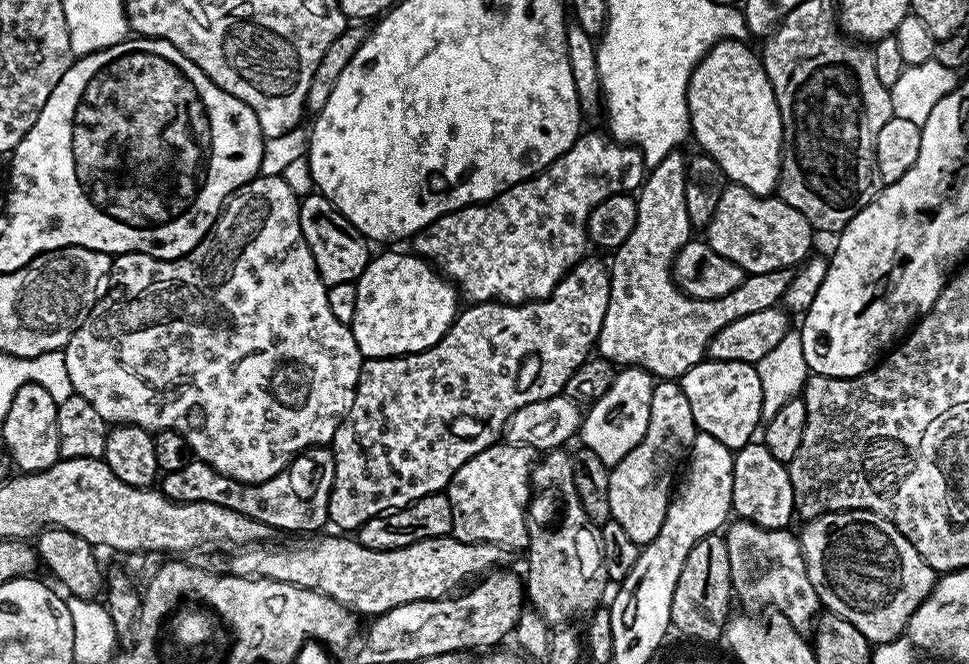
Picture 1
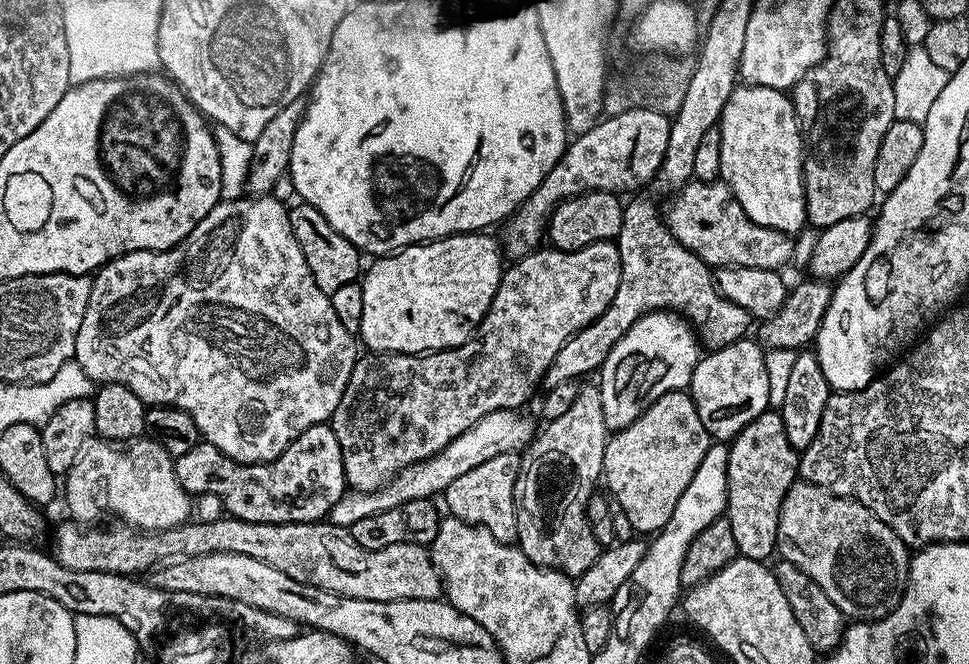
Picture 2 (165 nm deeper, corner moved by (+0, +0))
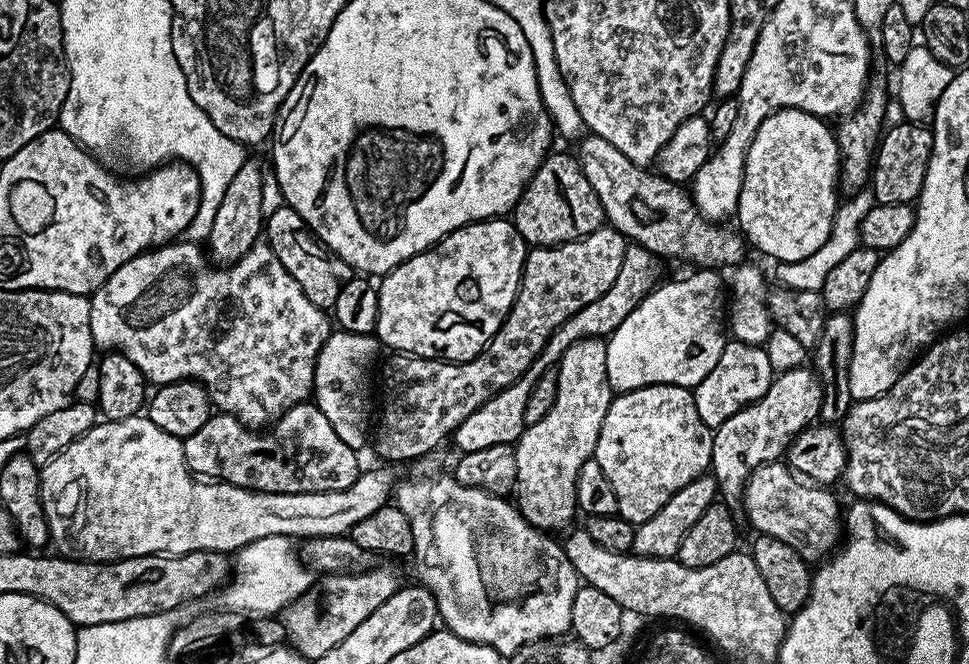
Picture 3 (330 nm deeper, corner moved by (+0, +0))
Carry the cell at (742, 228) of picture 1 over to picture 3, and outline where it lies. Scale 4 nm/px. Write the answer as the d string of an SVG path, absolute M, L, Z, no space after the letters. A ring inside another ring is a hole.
M588 134L578 146L582 174L586 174L586 182L594 186L594 194L598 194L598 202L602 202L604 219L617 228L625 240L642 245L657 258L680 255L692 266L700 268L724 270L724 267L735 266L745 259L743 235L735 227L727 228L727 223L706 219L681 185L630 162L630 158L626 158L622 150L610 146L606 138Z

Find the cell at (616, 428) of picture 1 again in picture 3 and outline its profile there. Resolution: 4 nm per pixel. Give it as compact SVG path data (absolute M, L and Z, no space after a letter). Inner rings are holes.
M715 268L692 270L681 280L661 283L648 293L645 300L614 330L606 340L606 378L613 393L619 394L645 388L651 384L677 384L695 389L714 370L726 343L726 280Z

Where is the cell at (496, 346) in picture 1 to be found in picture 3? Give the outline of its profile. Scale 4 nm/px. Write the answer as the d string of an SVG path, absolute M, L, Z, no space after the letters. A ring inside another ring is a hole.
M605 226L594 230L582 240L571 240L565 244L555 244L553 248L529 247L528 257L522 270L520 289L514 298L511 310L506 314L500 329L494 338L480 351L479 356L461 364L453 364L451 360L428 360L424 356L407 354L389 355L388 365L384 368L384 397L379 397L380 421L374 424L374 444L376 452L384 460L416 460L427 452L432 452L444 439L451 437L456 427L478 406L482 406L494 394L498 394L506 386L510 386L534 362L534 358L546 346L550 334L566 322L582 306L590 306L594 298L606 294L610 286L614 286L614 278L618 278L618 270L622 270L622 258L626 254L629 241L617 228Z

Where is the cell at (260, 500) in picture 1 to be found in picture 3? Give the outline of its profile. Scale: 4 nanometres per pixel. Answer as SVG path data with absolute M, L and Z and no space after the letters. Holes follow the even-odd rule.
M301 402L286 409L280 419L267 430L249 430L230 415L213 414L206 426L198 430L198 434L190 434L184 440L184 457L197 477L249 488L252 492L302 494L346 490L346 486L353 484L362 471L362 465L356 461L356 456L357 449L346 446L346 442L342 442L342 438L334 434L334 426L330 426L326 414L322 414L322 410L314 402Z

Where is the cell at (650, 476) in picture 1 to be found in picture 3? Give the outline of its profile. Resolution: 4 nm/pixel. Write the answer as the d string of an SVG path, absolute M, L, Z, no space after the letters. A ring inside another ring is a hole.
M651 384L613 395L606 418L602 418L594 459L602 466L607 481L613 487L620 519L635 526L646 522L646 518L654 518L654 514L658 514L658 510L662 510L662 506L666 506L682 486L705 475L712 467L712 433L713 429L698 418L693 389L677 384Z

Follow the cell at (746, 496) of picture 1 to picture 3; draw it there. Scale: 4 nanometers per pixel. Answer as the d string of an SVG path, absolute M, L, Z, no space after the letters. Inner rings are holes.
M808 366L795 368L779 373L773 379L770 390L766 390L766 394L762 394L762 398L758 398L758 402L738 410L738 414L726 418L726 422L722 422L722 426L714 429L710 472L711 475L716 477L716 487L723 503L733 510L739 509L744 499L744 485L747 484L750 474L754 470L758 470L758 466L777 463L787 453L789 446L792 444L792 439L819 417L821 406L822 386L815 371Z

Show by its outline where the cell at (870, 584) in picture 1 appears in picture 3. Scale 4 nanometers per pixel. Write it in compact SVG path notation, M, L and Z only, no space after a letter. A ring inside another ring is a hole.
M784 462L763 464L750 474L747 484L744 485L742 512L748 515L748 520L757 528L757 533L778 538L778 542L786 542L786 546L794 546L794 550L798 550L809 562L815 561L815 556L823 557L829 550L835 549L836 535L839 532L841 535L842 532L842 504L840 508L832 490L817 486L811 480L805 480Z

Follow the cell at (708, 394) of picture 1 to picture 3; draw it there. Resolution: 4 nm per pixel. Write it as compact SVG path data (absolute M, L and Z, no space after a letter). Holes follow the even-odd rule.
M729 339L722 350L722 358L718 358L714 370L710 370L710 374L706 374L706 378L702 378L702 382L694 389L698 418L702 418L702 422L706 422L706 426L713 430L722 426L726 418L758 402L758 398L762 398L762 394L770 390L773 379L774 373L770 366L770 358L764 347Z

